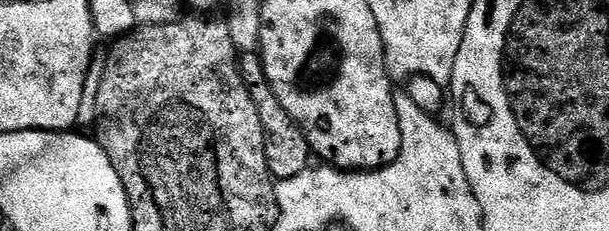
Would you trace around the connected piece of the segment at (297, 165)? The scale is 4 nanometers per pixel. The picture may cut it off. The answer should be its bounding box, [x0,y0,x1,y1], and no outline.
[240,52,312,181]

